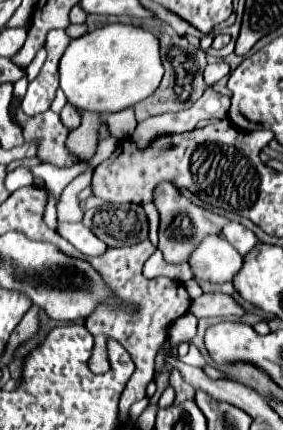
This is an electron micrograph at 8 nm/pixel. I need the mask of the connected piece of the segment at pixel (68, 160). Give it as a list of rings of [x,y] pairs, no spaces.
[[[18,108],[18,124],[24,130],[24,138],[26,142],[30,140],[40,140],[40,148],[38,148],[38,158],[44,162],[50,162],[54,166],[74,166],[74,158],[72,154],[68,154],[64,142],[68,136],[68,128],[60,122],[60,116],[54,114],[52,110],[48,110],[46,114],[28,118],[20,112]]]

